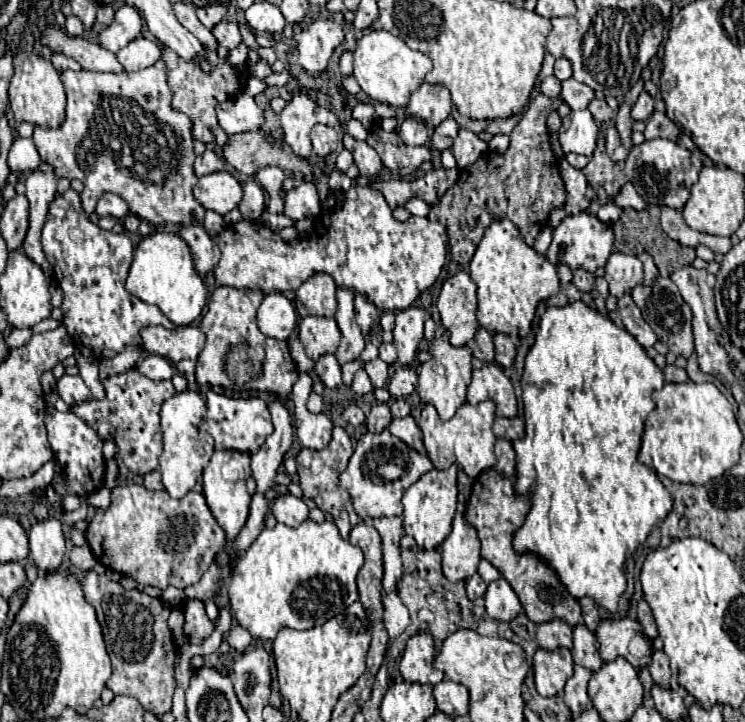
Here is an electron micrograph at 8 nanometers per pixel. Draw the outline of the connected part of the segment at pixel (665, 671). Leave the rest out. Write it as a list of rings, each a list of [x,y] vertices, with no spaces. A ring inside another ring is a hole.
[[[656,650],[656,652],[652,654],[652,662],[650,662],[648,670],[650,670],[650,674],[652,674],[652,678],[654,678],[654,682],[656,682],[656,684],[668,686],[668,680],[670,680],[668,658],[666,658],[666,654],[664,654],[664,652],[662,652],[662,656],[664,656],[664,658],[658,658],[658,652],[662,652],[662,650]]]

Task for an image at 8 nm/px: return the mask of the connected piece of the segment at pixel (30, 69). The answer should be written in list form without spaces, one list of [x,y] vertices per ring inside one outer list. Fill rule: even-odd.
[[[18,52],[14,56],[14,76],[10,80],[8,96],[10,96],[10,110],[16,122],[30,122],[42,128],[58,128],[64,122],[66,116],[64,86],[60,82],[58,70],[52,66],[50,60],[44,60],[42,56],[28,52]]]

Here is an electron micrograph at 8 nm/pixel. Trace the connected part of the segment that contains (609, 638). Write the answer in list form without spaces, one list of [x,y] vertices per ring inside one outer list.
[[[622,618],[622,620],[604,620],[600,622],[598,630],[596,630],[596,638],[600,642],[600,658],[604,662],[610,662],[618,656],[626,658],[630,664],[634,664],[634,668],[642,668],[642,666],[648,666],[648,658],[634,658],[630,652],[628,652],[628,644],[630,640],[642,632],[642,626],[638,620],[632,620],[632,618]]]

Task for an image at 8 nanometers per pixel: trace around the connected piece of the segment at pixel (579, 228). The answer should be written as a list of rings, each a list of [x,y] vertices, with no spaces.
[[[580,212],[580,214],[572,214],[566,216],[552,232],[552,244],[546,252],[546,260],[554,266],[558,264],[566,264],[570,266],[570,270],[578,270],[584,268],[586,272],[594,272],[596,268],[602,268],[608,260],[608,256],[612,254],[612,246],[614,246],[614,232],[608,224],[600,222],[596,216],[588,214],[588,212]]]

